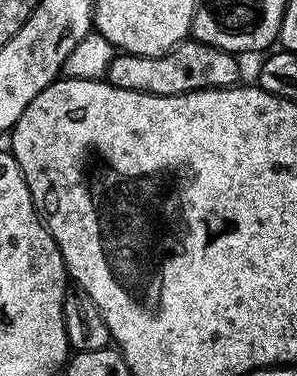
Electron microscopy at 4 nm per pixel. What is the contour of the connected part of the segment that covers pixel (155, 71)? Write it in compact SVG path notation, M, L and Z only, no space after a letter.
M195 39L185 40L170 53L161 57L139 57L121 52L113 56L106 74L108 84L125 89L169 97L179 93L192 93L195 89L231 89L241 80L237 54L227 53L213 45Z

